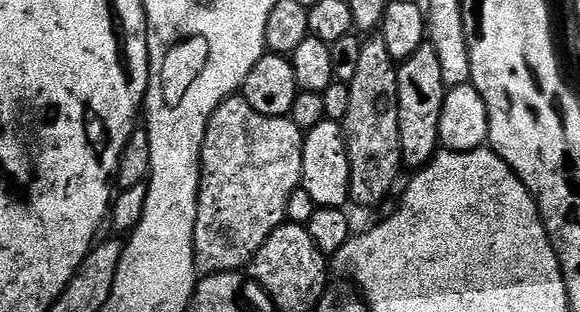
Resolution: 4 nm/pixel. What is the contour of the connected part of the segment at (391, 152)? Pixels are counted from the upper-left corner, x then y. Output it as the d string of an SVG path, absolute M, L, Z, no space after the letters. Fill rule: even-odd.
M369 35L357 53L357 66L349 81L349 102L345 105L345 146L349 156L349 196L352 204L377 205L393 189L397 176L403 173L401 144L399 143L399 83L398 62L391 59L387 43L379 35Z

